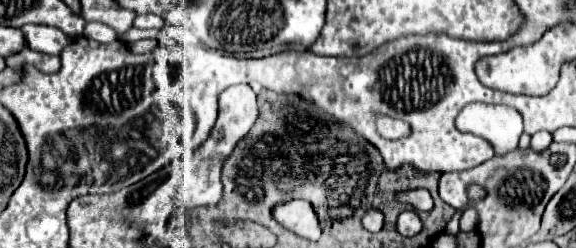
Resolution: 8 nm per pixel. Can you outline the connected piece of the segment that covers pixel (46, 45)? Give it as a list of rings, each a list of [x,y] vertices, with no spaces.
[[[27,24],[21,28],[25,36],[25,46],[41,54],[59,54],[71,40],[59,30],[41,24]]]

